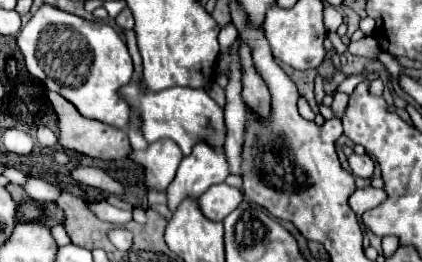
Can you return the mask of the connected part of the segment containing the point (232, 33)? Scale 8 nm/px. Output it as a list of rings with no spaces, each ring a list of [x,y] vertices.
[[[232,21],[228,23],[228,25],[224,25],[222,29],[220,29],[220,53],[224,53],[224,55],[230,55],[230,49],[232,49],[232,45],[236,43],[236,39],[238,39],[238,29],[232,25]]]

